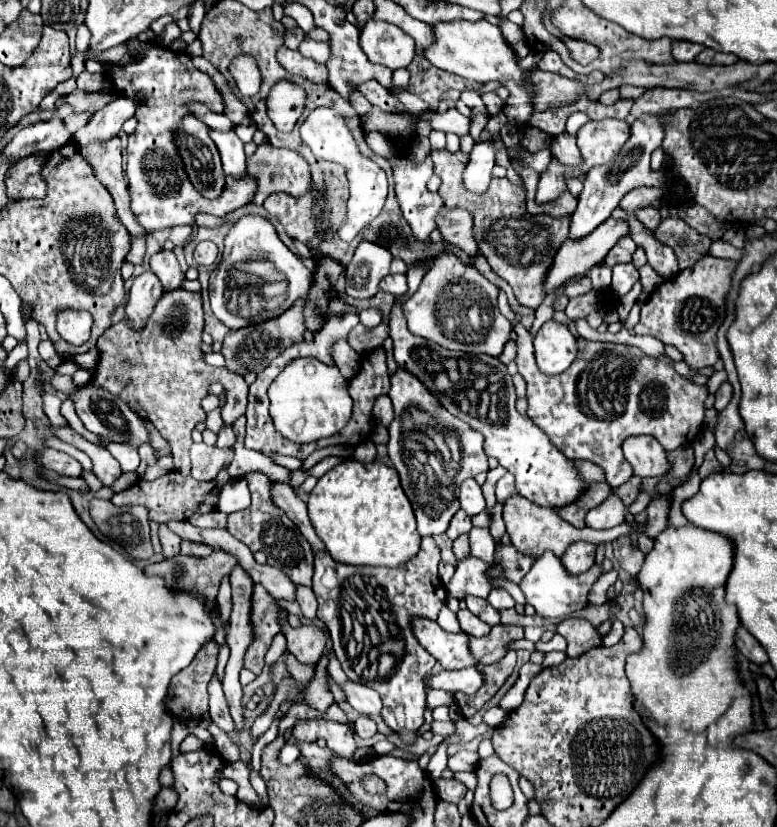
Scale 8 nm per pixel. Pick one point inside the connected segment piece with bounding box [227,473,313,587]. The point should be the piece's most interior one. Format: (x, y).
(262, 527)

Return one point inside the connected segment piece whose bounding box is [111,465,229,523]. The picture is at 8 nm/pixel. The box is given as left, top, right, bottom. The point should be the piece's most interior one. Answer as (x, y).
(172, 496)

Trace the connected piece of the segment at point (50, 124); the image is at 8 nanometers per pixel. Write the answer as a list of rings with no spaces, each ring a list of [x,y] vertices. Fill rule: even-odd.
[[[53,117],[45,123],[35,123],[31,127],[25,127],[17,131],[13,141],[5,145],[3,153],[19,159],[23,155],[35,153],[35,151],[55,151],[61,149],[71,141],[71,133],[65,129],[65,123],[61,117]]]

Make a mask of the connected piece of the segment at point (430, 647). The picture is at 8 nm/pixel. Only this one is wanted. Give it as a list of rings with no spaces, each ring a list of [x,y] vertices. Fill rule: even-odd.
[[[415,619],[413,633],[443,669],[463,669],[477,665],[469,649],[469,637],[465,633],[447,633],[429,619]]]

